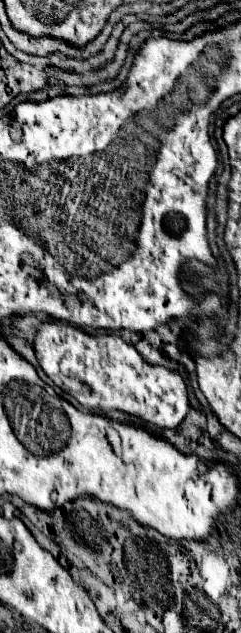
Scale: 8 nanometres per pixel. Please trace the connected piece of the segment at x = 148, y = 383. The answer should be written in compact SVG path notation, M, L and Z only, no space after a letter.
M45 321L39 325L33 347L45 375L86 409L131 413L163 429L175 429L189 411L189 397L181 375L159 365L143 363L135 347L115 337L115 333L89 335L67 323Z

